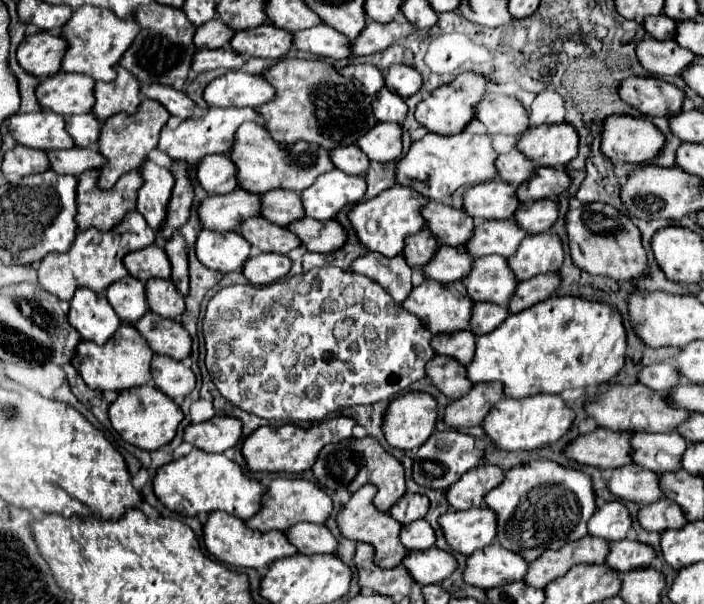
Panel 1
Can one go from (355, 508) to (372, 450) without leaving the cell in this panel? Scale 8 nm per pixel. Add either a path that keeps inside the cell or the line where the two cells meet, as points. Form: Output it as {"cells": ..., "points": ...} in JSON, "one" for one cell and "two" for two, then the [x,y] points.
{"cells":"two","points":[[353,494],[364,485],[375,485],[377,487],[377,493],[375,499],[373,500],[375,506],[380,511],[389,512]]}

